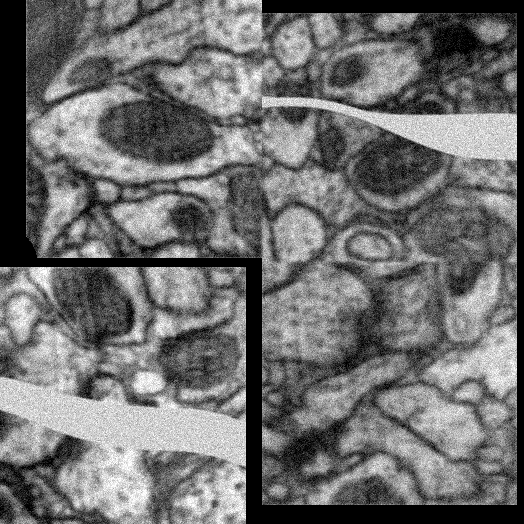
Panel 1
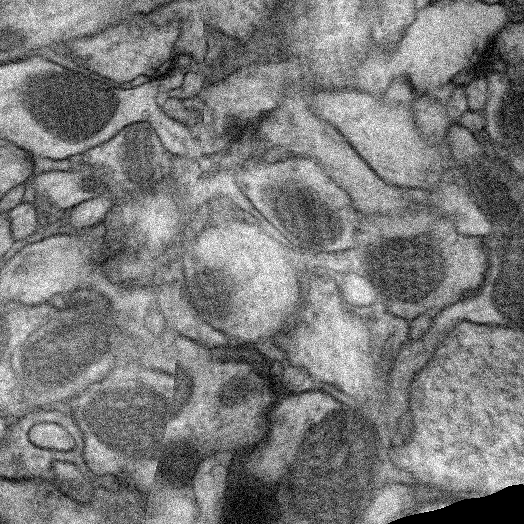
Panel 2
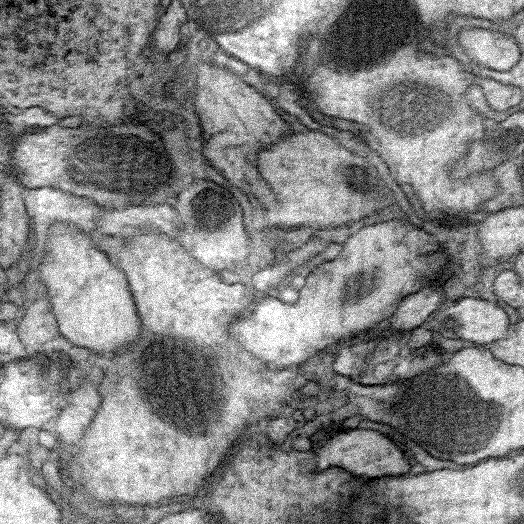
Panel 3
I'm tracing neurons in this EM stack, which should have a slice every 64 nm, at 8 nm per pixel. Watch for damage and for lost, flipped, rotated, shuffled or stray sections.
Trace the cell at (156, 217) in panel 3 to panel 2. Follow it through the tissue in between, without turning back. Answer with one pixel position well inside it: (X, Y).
(422, 219)

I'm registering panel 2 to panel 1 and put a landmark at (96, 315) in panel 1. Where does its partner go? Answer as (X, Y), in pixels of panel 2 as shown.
(307, 222)

